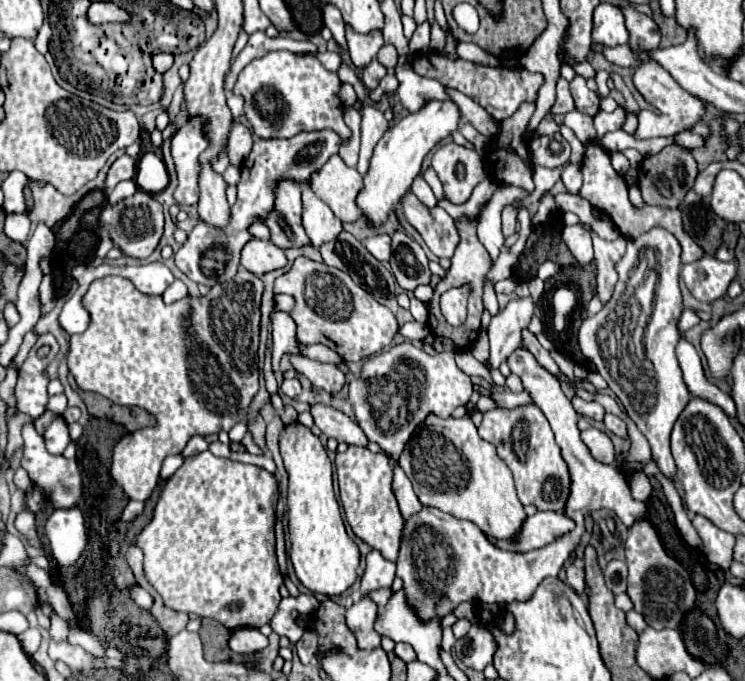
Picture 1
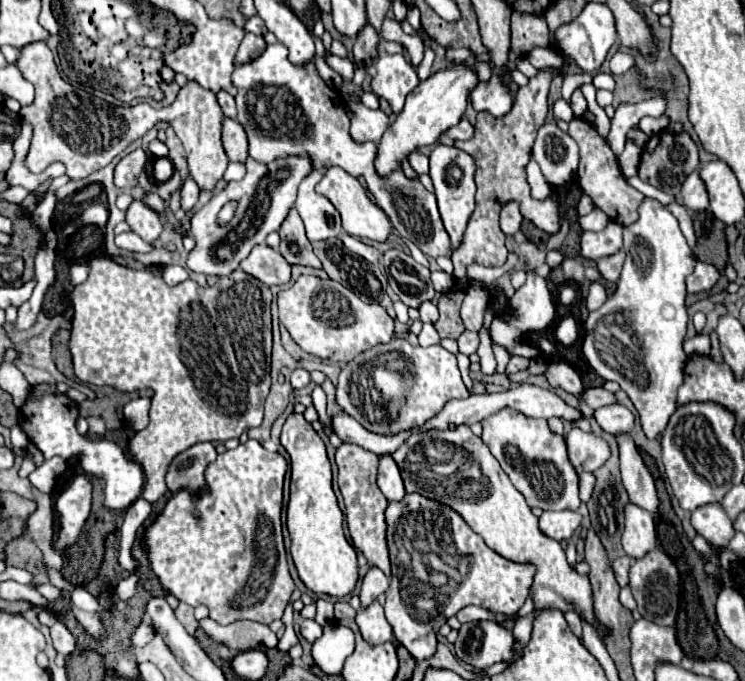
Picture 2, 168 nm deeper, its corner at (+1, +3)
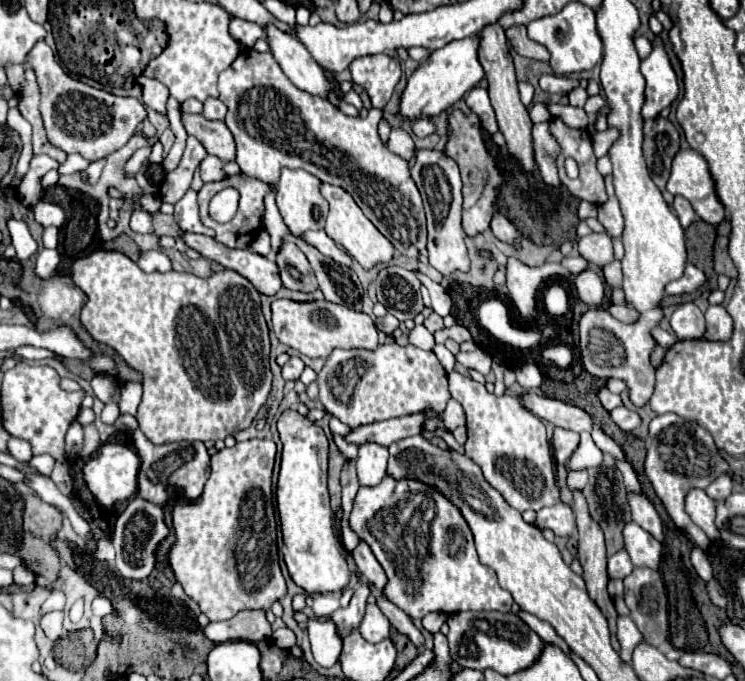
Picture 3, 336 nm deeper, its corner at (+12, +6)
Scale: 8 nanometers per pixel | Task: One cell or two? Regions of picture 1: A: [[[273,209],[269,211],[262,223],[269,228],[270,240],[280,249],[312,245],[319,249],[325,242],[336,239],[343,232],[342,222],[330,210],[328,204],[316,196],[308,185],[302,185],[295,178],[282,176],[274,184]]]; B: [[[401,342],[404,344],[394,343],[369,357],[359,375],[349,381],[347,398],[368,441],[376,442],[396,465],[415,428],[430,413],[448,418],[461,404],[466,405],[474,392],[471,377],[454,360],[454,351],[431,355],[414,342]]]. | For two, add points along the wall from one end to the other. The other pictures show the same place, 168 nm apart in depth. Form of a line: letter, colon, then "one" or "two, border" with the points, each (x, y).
A: two, border (302, 185), (300, 189), (302, 204), (300, 220), (301, 226), (311, 244)
B: one

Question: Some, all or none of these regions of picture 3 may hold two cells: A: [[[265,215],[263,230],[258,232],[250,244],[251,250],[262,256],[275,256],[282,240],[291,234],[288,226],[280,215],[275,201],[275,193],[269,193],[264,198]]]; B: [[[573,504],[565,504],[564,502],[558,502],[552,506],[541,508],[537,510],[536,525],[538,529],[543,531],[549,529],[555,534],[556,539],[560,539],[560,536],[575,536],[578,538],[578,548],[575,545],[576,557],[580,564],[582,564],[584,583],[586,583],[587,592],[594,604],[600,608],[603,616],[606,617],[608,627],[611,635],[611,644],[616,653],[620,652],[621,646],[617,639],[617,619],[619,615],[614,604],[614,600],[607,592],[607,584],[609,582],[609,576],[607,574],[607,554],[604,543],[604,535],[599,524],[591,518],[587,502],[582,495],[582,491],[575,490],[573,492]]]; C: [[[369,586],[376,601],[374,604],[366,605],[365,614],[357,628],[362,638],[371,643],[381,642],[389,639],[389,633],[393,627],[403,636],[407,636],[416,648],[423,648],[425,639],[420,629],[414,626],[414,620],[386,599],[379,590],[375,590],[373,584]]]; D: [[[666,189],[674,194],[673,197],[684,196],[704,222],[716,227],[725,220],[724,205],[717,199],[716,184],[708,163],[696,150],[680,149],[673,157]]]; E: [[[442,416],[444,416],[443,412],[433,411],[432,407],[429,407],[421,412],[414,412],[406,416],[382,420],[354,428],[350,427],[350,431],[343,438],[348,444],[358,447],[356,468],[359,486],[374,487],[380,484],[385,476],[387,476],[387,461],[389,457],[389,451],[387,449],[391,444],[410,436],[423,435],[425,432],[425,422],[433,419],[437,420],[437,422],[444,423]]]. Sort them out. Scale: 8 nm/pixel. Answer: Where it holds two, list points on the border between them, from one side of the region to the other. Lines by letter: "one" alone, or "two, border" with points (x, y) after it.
A: two, border (263, 229), (270, 237), (271, 255)
B: two, border (572, 505), (576, 526), (575, 536)
C: two, border (374, 603), (383, 614), (391, 626)
D: one
E: two, border (358, 447), (363, 443), (372, 441), (379, 443), (386, 449)

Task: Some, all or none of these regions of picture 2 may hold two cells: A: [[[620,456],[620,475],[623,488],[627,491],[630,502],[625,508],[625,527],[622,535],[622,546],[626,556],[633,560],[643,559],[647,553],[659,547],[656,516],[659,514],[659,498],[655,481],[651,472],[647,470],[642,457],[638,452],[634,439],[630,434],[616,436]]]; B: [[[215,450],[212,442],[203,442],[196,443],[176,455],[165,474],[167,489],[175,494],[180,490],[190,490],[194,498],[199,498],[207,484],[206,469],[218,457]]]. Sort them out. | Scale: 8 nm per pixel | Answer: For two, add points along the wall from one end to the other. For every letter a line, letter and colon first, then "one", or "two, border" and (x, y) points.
A: two, border (630, 502), (648, 510), (654, 517)
B: one

